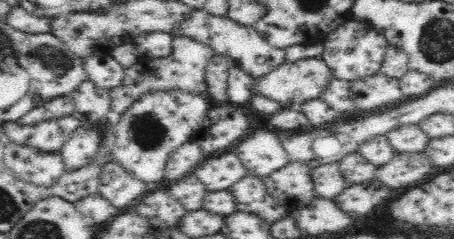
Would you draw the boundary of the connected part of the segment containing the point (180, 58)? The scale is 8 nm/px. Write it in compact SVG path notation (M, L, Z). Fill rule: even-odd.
M172 37L172 54L169 54L168 58L166 58L166 64L154 64L154 66L156 66L154 70L148 68L148 76L150 76L152 82L138 82L136 86L132 86L134 90L130 90L130 94L128 94L128 90L122 90L122 86L114 87L111 90L111 110L116 112L116 114L125 113L133 102L136 102L146 93L178 89L194 95L206 96L208 83L205 81L205 72L208 63L216 52L214 52L214 49L210 48L210 46L200 41L188 37ZM124 100L128 100L128 102L132 100L132 102L126 104Z

